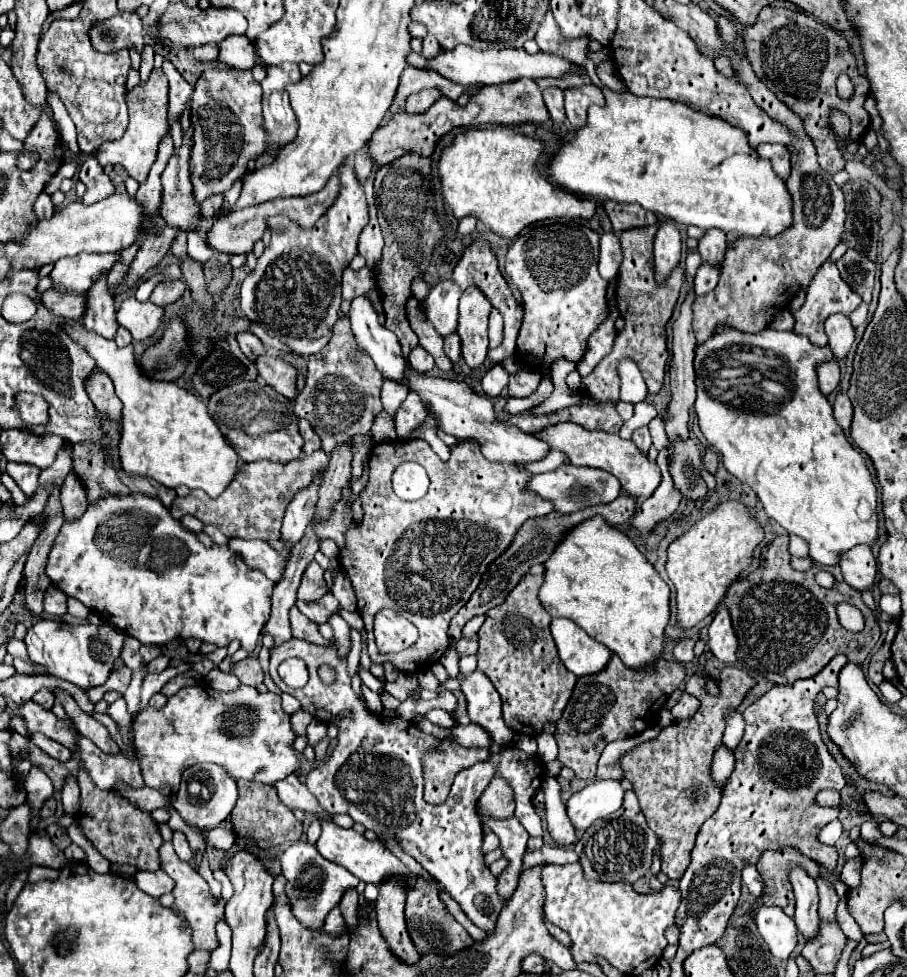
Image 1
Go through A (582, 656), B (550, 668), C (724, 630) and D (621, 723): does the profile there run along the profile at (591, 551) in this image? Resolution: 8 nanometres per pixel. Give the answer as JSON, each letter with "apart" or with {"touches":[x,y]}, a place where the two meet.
{"A":{"touches":[585,633]},"B":{"touches":[541,602]},"C":"apart","D":{"touches":[635,669]}}

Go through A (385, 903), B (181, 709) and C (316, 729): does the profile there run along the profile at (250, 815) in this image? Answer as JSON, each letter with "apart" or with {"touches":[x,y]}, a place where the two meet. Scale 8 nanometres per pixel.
{"A":"apart","B":{"touches":[256,781]},"C":"apart"}

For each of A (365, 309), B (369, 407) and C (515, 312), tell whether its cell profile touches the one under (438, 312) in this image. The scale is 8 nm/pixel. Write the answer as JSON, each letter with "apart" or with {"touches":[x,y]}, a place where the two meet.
{"A":"apart","B":"apart","C":{"touches":[456,284]}}

